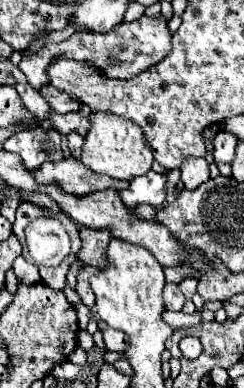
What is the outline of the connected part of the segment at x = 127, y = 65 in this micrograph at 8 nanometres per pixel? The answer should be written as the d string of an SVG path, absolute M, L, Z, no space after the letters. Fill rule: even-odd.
M141 16L135 22L121 22L117 28L113 28L113 32L105 32L105 36L97 36L93 32L75 32L65 42L47 44L47 48L43 48L39 54L31 58L23 58L19 68L27 76L33 88L41 88L43 84L49 84L47 66L59 54L63 54L65 58L85 60L101 68L111 78L131 78L135 74L141 74L149 66L161 62L169 52L171 52L171 32L169 32L167 20L163 16L157 16L157 18Z

